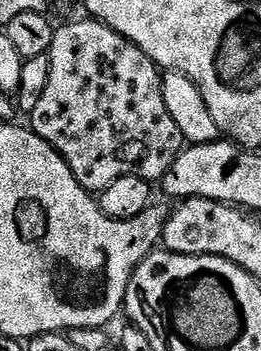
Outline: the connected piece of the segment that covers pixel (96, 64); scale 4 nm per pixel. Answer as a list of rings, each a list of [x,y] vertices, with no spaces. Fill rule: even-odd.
[[[92,17],[80,18],[74,23],[65,23],[62,27],[58,26],[54,30],[51,49],[48,53],[51,61],[51,78],[47,80],[47,89],[43,92],[43,97],[39,97],[39,105],[35,105],[35,109],[31,112],[31,119],[33,119],[31,130],[43,141],[51,144],[65,158],[71,173],[75,173],[79,185],[83,185],[83,189],[87,192],[103,192],[107,189],[107,185],[111,185],[111,181],[119,181],[119,177],[143,177],[150,181],[161,181],[183,150],[179,125],[175,125],[175,120],[171,118],[171,112],[167,109],[167,101],[163,101],[162,68],[153,63],[151,57],[147,57],[147,53],[143,53],[143,49],[139,49],[139,45],[135,45],[127,37],[115,33],[115,29],[111,29],[107,24],[99,23]]]

